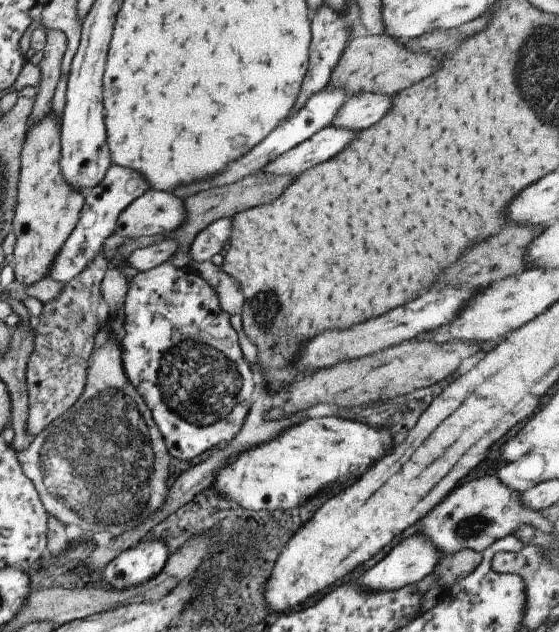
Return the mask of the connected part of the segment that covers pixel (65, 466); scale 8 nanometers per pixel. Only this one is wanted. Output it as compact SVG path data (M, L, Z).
M118 268L106 269L106 274L100 283L102 301L108 306L108 339L100 347L94 349L93 364L91 365L82 396L61 417L44 431L34 436L28 449L16 450L18 463L22 465L22 473L32 481L38 491L38 497L46 513L56 517L62 525L66 525L68 542L84 534L92 535L109 531L118 537L132 525L140 525L142 521L150 519L154 511L158 511L166 501L166 482L170 479L171 456L166 449L166 443L160 429L152 421L152 413L146 407L142 395L132 387L126 377L122 359L122 325L123 316L119 312L119 305L126 301L131 279L123 275Z

